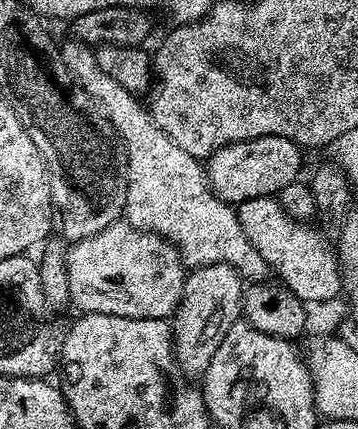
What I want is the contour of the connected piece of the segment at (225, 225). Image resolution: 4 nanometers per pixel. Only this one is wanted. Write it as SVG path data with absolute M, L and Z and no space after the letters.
M69 40L61 43L64 68L88 96L98 103L112 128L122 141L126 152L126 208L125 221L138 230L149 230L166 238L181 254L190 268L228 264L247 283L262 284L271 277L268 264L240 228L237 209L220 200L210 189L206 171L199 159L188 156L155 124L149 109L128 88L123 88L112 76L107 76L96 64L94 50L85 42Z

